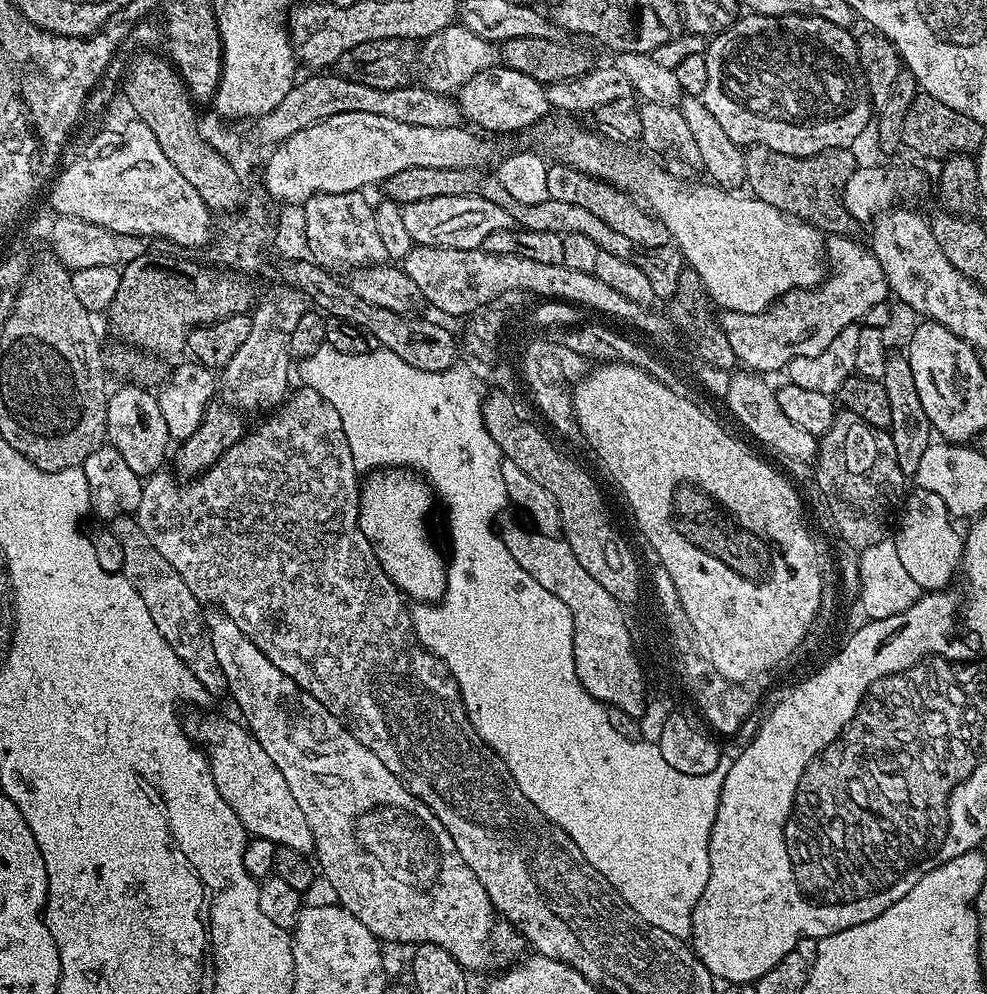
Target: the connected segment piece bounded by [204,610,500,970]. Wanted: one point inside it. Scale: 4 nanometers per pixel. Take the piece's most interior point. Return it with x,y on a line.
392,864

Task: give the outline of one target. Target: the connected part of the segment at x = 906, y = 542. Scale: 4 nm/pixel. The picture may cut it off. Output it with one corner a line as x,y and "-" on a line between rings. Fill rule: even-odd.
915,487
905,495
902,508
903,504
904,514
894,535
898,558
915,587
923,591
941,591
951,585
959,571
963,560
963,537
954,528
951,512
938,494

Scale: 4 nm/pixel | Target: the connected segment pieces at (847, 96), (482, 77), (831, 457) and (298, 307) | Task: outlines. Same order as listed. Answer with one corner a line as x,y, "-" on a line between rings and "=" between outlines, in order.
789,14
787,16
744,15
737,18
729,28
717,32
706,44
707,81
702,99
704,108
710,110
710,114
714,114
714,118
720,123
722,130
726,130
726,135
735,144
741,146
761,144
778,154
790,154
791,156
813,156
831,148
846,148
855,145
855,140
863,134
867,124
869,127
874,116
872,97
868,95
868,83
856,53
856,36
848,28
838,26
834,22
826,22
826,18
821,16
805,16
803,14
=
497,66
490,72
483,72
458,90
461,117
469,125
488,132
520,132
532,128
547,112
550,112
548,89
539,84
530,74
522,74
513,68
=
837,411
830,430
826,430
826,434
819,437
814,467
816,484
832,507
832,516
840,527
841,538
852,548
872,550
879,540
885,539
884,527
888,524
888,515
895,504
897,507
905,491
906,478
902,470
898,470
898,454
894,454
894,438
891,431
870,426
853,412
=
279,287
266,300
261,299
255,305
251,313
249,337
238,346
237,353
220,372
221,399
240,412
275,409
284,402
289,391
288,374
292,363
290,336
298,326
298,319
308,310
308,304
305,304
307,301
299,289

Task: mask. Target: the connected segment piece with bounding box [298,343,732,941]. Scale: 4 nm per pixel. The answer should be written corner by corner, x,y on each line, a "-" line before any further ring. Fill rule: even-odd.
323,344
318,350
314,350
314,354
310,354
305,360
299,361
298,367
300,367
300,381
299,383
306,388
313,388
318,390
322,394
322,398
326,398
326,402
330,402
338,410
338,418
342,418
342,430
346,430
348,435
348,441
350,442
350,454
354,458
354,466
356,467
357,473
364,474
369,470
385,470
387,468
401,468
404,470
419,470
426,477
427,483
430,485
433,493
444,503
444,508
448,511
448,548
447,551
450,555
446,560
446,567
448,569
448,581
446,582
446,590
444,591
444,597
441,600
435,601
430,604
417,603
415,607
411,609
410,615
412,617
412,627
414,629
414,639
425,652
432,653
441,664
447,668
451,676
456,679
456,685
460,691
460,700
464,703
464,709
468,712
468,720
474,726
474,730
478,735
483,738
485,744
504,761
504,765
508,768
508,773
512,775
513,780
516,782
516,786
522,790
522,794
528,799
529,804
548,821
549,824
557,824
567,836
578,846
578,850
582,850
582,854
586,858
586,862
594,870
598,870
598,874
601,878
606,881
610,886
614,886
614,890
618,895
625,901
629,906
632,907
633,912
638,914
640,920
646,921
650,926
658,926
658,930
666,930
666,934
674,934
679,940
687,941
692,934
692,915
694,914
694,906
698,906
698,898
702,898
702,890
706,890
706,882
710,878
710,834
712,833
712,827
714,826
714,818
716,817
716,811
718,810
718,802
720,801
720,795
722,794
722,782
726,778
726,774
730,774
730,766
732,760
728,758
721,758
718,762
718,766
714,766
714,770
710,770
710,774
702,774
701,776
691,776
690,774
682,774
678,770
674,770
674,766
670,766
670,762
666,762
666,758
662,758
662,750
660,749
659,743
653,742
652,744
648,741
648,738
643,738
638,741
631,741
628,738
624,738
621,734
610,726
610,721
607,717
609,709
605,705
601,704
599,700
595,700
593,696
582,686
582,682
578,682
578,674
576,673
576,667
574,666
574,622
570,618
570,610
566,606
566,602
562,602
562,598
554,598
554,594
550,594
550,590
545,590
543,586
538,586
538,582
534,582
534,578
530,578
530,574
526,574
526,570
522,570
522,566
518,566
518,562
514,562
514,558
506,550
506,546
498,538
497,533
494,531
488,523
495,521
499,517
500,513
505,511
506,505
509,503
508,495
506,494
506,486
502,482
502,472
500,470
500,448
494,442
494,438
490,438
490,434
486,430
484,425
484,419
482,418
482,412
480,406
482,403
482,391
480,392
480,384
476,381
476,376
468,368
460,368
461,366
453,366
442,370
441,372
427,372
426,370
418,370
414,366
410,366
406,362
402,362
402,358
398,358
398,354
394,354
390,350
381,348
379,346
373,347
371,350
365,350
362,352
343,352
342,350
334,350
328,344

